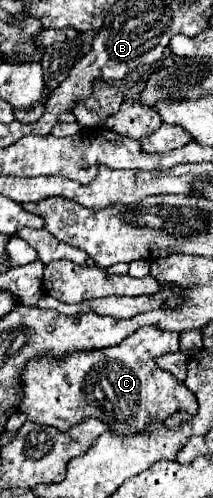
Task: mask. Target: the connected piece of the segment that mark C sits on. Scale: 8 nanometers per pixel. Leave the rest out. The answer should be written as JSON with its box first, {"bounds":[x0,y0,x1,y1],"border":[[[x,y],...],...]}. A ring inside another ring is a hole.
{"bounds":[21,328,197,436],"border":[[[139,328],[119,346],[99,352],[73,352],[63,360],[39,358],[29,362],[23,374],[21,412],[37,424],[55,426],[61,432],[81,424],[85,418],[97,418],[109,424],[109,432],[117,436],[135,436],[149,432],[149,424],[161,422],[175,414],[179,406],[197,406],[195,396],[163,370],[155,358],[177,352],[179,334],[161,332],[161,328]]]}

